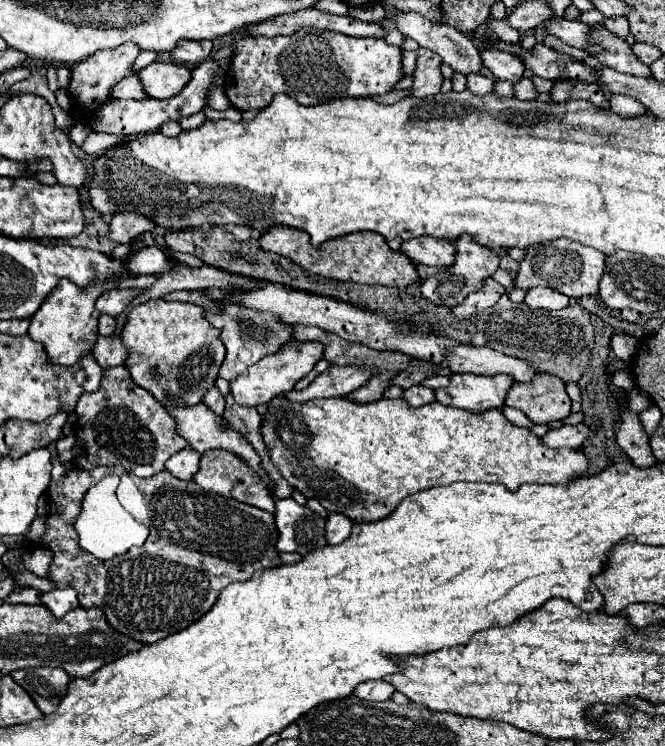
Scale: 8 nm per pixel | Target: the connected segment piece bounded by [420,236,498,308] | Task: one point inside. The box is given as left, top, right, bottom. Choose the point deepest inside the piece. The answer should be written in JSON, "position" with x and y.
{"position":[474,264]}

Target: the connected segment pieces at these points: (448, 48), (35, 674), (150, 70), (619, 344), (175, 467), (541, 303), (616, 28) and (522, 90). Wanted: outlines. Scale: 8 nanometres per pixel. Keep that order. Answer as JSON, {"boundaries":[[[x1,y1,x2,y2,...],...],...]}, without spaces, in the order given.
{"boundaries":[[[396,12,392,18,390,18,396,28,402,32,402,36,410,36,414,42,418,42,422,48,430,48,434,50,442,62,446,62,452,70,456,72,462,72,462,74,470,74,470,72,480,72,482,64,480,64,480,52,478,48,474,46,474,42,466,36,466,34,460,34,456,32,454,28,450,28,448,24,432,24,430,20,422,18,420,14,416,12]],[[24,668,10,676,32,696,44,716,58,708,70,684,70,676,62,668]],[[152,62,138,72,138,78,150,98,162,100,180,94,182,88,190,82,192,70,188,66,172,62]],[[616,334,612,338,612,350,624,362,632,362,632,358,636,354,636,344,638,344,638,340,634,336,618,336]],[[184,448,166,462,166,470,180,480,192,480,192,476,200,468,198,462,200,462,200,454,192,448]],[[540,286,540,288,532,288,526,292,526,300,524,300,530,308,540,308,540,310,562,310,570,304,570,298,566,298,564,294,548,288,548,286]],[[624,16,608,18,606,22,608,22,608,28,610,28,610,32,616,32,616,36,620,36,620,38,626,38,626,36,628,36,630,28,628,28,628,20,626,20]],[[522,78,518,84,514,84,514,96,518,100,534,100,536,94,538,92,536,92,532,80,528,80,528,78]]]}

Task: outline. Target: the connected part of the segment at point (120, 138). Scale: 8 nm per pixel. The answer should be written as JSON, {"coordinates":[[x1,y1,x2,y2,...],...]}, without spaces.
{"coordinates":[[92,130,86,136,86,140,80,144,80,150,84,154,90,154,90,156,100,156,108,148,114,148,114,146,126,142,126,140,128,140,128,136,124,136,124,134,108,134,108,132,96,132,96,130]]}

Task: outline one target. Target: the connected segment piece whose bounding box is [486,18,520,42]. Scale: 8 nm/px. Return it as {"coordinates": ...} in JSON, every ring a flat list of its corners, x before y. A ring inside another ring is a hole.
{"coordinates":[[488,18,486,24,490,24,492,32,494,32,496,36,500,36,500,40,504,40,504,42,520,42,520,34,518,34,518,32,516,32,508,22]]}

